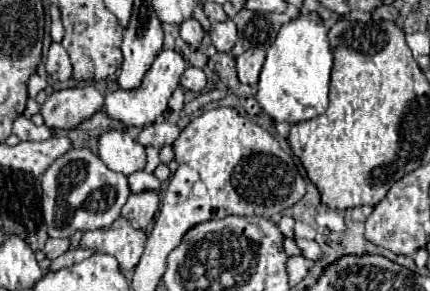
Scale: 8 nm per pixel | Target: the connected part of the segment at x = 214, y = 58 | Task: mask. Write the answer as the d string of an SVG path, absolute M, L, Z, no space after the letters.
M215 53L209 57L209 67L219 75L221 81L227 83L227 87L239 95L239 97L249 97L249 87L241 85L241 81L237 79L235 73L235 57L231 57L229 53Z

